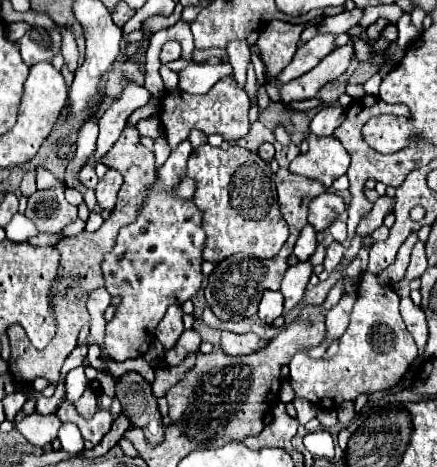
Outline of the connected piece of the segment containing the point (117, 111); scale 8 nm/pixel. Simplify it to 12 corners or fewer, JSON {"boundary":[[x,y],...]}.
{"boundary":[[123,78],[123,90],[101,116],[95,164],[123,132],[127,118],[149,102],[145,86]]}

